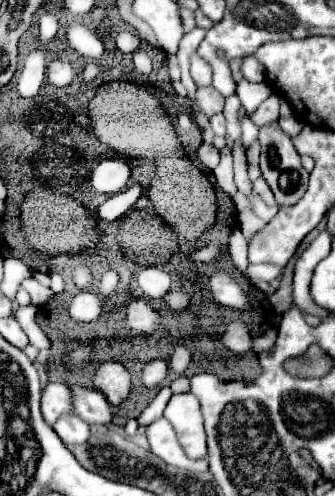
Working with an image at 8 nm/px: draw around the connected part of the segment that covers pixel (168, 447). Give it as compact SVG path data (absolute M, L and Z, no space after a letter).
M160 417L158 421L154 421L152 425L146 427L146 435L148 435L148 443L150 443L150 451L160 457L164 463L180 467L180 469L194 469L194 471L208 471L208 461L190 461L184 457L182 447L178 445L176 433L172 429L172 425Z

